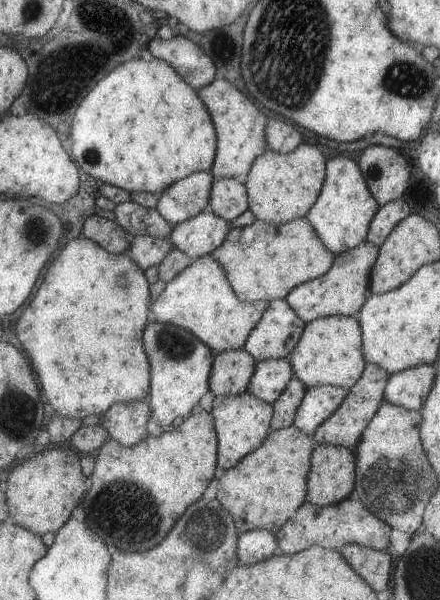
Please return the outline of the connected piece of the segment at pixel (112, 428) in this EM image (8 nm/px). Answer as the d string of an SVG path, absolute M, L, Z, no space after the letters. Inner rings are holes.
M148 399L116 402L101 415L100 423L112 438L132 447L149 436L150 417L153 417L153 409Z

